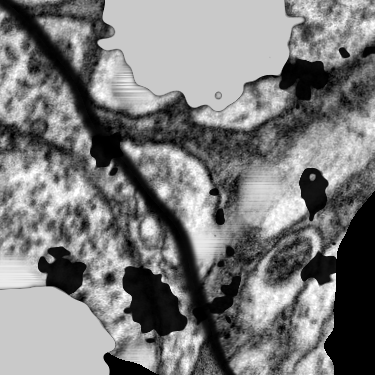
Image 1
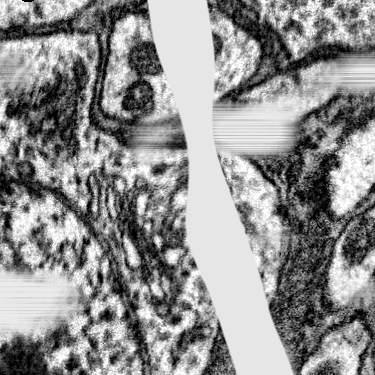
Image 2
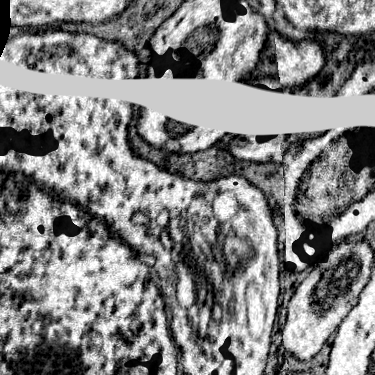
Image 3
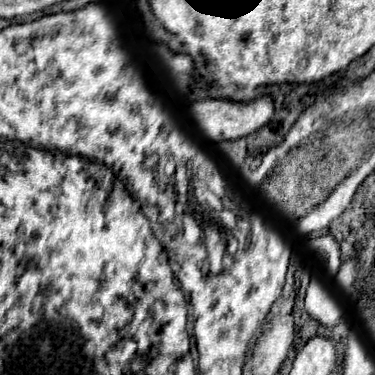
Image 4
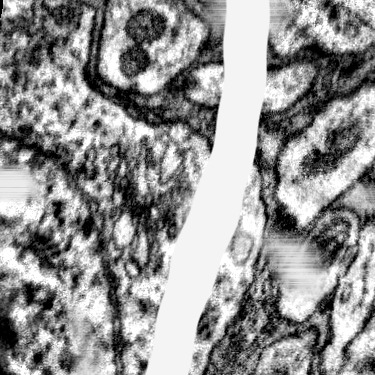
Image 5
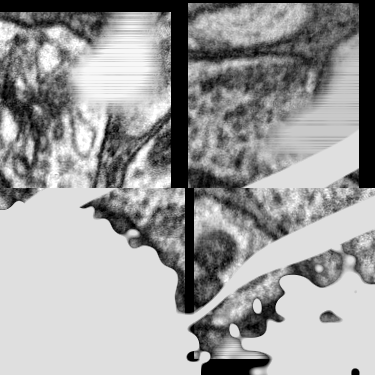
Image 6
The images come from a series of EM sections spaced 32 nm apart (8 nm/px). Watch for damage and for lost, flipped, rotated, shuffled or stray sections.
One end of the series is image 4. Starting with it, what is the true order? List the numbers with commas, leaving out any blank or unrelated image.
4, 3, 6, 5, 1, 2

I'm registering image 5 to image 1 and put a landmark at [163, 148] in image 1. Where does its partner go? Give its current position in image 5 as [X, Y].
[172, 126]

